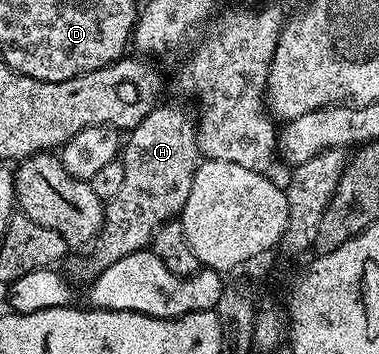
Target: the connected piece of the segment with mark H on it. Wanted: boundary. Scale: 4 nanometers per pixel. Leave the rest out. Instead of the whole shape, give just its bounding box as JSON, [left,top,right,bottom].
[103,103,199,252]

